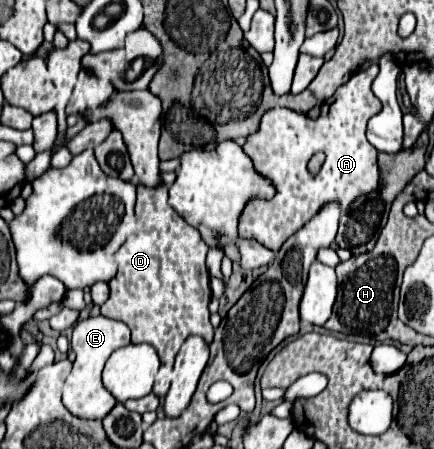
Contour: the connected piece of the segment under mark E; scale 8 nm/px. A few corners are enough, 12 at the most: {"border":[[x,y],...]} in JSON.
{"border":[[78,320],[76,354],[62,402],[102,420],[116,400],[100,376],[108,356],[130,344],[126,324]]}

